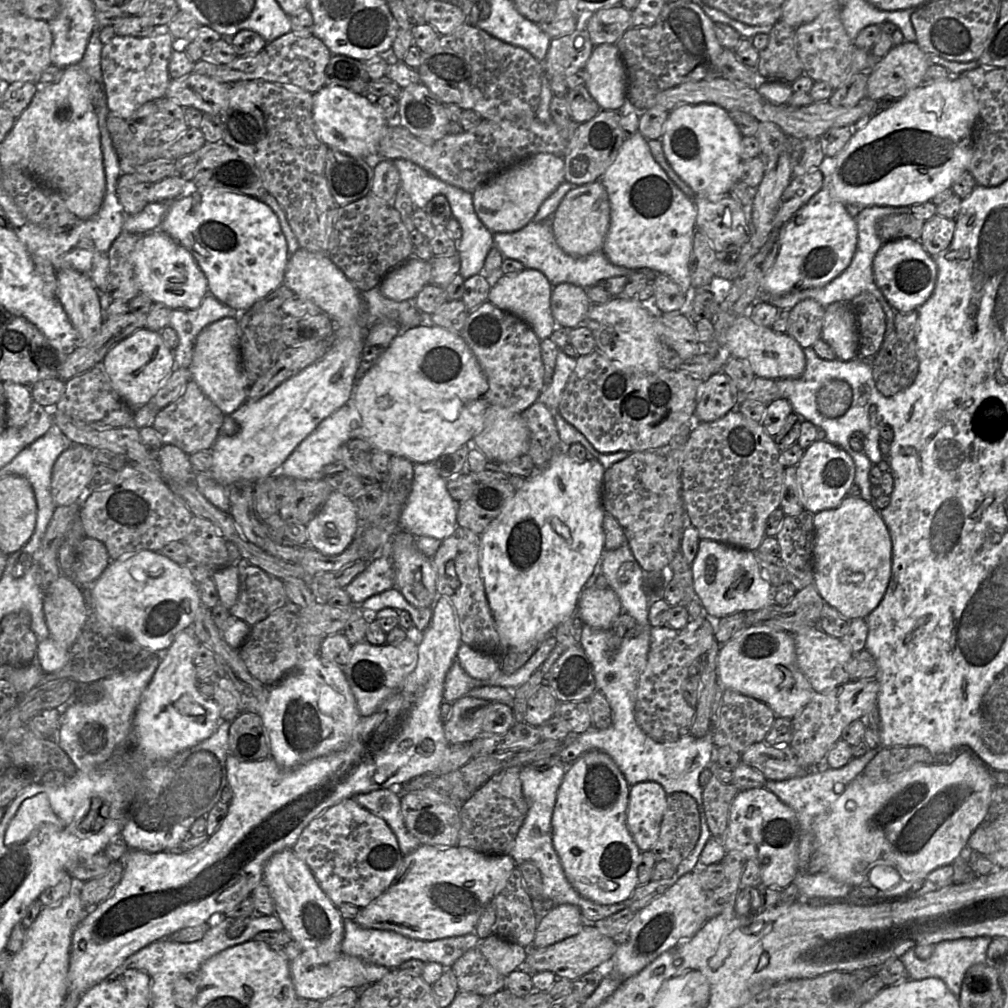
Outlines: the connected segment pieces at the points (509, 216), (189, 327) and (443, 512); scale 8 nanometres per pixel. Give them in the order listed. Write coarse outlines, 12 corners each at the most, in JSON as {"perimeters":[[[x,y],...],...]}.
{"perimeters":[[[538,153],[472,192],[493,234],[516,232],[564,182]],[[207,294],[198,308],[174,309],[177,368],[189,368],[207,325],[240,314]],[[436,462],[416,463],[400,530],[443,541],[458,506]]]}

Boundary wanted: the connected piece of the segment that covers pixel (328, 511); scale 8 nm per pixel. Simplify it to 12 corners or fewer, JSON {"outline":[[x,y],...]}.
{"outline":[[332,491],[306,526],[308,545],[337,556],[359,527],[354,501]]}

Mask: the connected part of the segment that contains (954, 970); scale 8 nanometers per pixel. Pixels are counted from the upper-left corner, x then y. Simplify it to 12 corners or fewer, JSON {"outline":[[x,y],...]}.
{"outline":[[986,936],[945,940],[928,959],[899,959],[910,979],[939,978],[958,997],[966,971],[988,962]]}

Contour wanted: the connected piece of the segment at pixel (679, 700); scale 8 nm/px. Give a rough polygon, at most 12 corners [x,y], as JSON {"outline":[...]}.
{"outline":[[690,620],[649,651],[634,714],[652,739],[689,734],[690,665],[715,640],[715,620]]}

